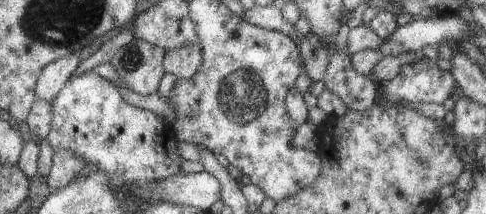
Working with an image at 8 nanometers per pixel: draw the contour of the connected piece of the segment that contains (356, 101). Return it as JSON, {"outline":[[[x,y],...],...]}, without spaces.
{"outline":[[[326,50],[330,61],[322,81],[329,92],[337,95],[347,109],[362,111],[371,106],[379,91],[378,84],[369,76],[358,75],[352,69],[349,54]]]}

